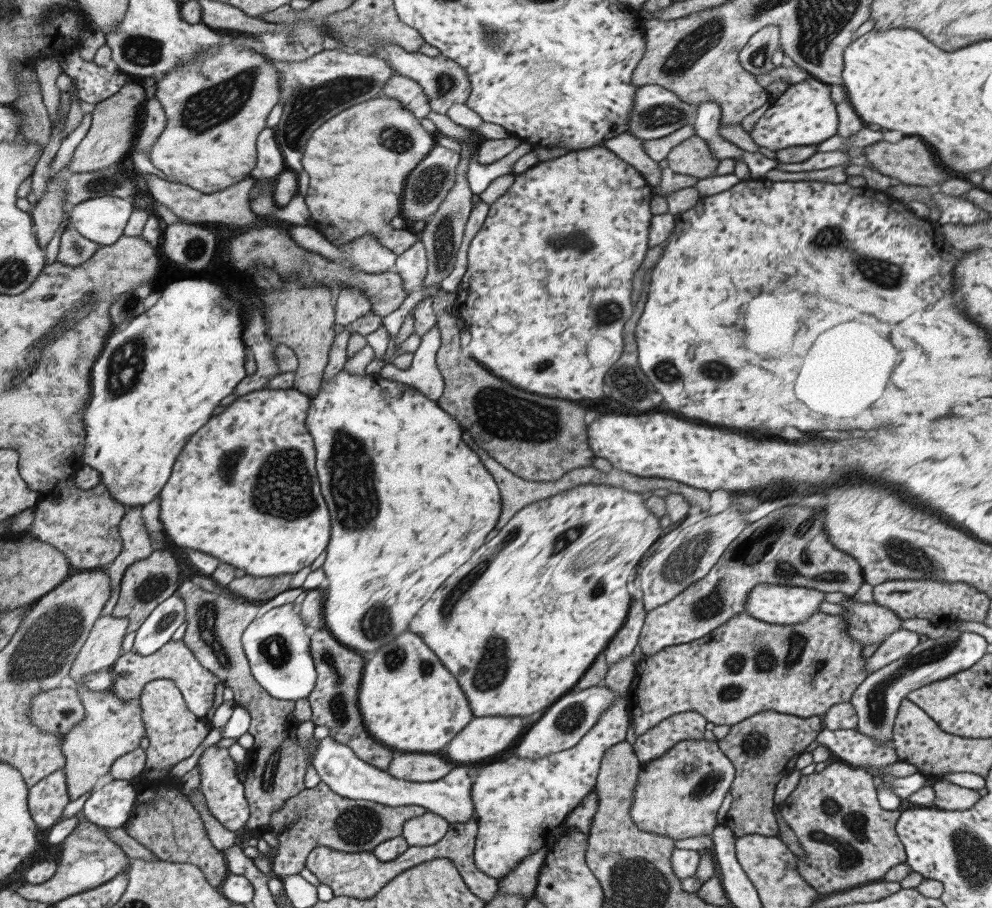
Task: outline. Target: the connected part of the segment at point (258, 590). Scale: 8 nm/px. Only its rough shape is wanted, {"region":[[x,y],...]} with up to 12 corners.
{"region":[[292,574],[242,576],[229,582],[237,599],[270,600],[291,589]]}

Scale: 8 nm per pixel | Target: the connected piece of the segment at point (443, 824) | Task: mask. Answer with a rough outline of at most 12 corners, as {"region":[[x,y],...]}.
{"region":[[426,811],[404,823],[412,846],[432,846],[447,833],[445,818]]}

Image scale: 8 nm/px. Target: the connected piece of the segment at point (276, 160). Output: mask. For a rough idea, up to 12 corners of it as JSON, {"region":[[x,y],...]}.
{"region":[[275,130],[257,136],[253,179],[276,178],[286,169]]}

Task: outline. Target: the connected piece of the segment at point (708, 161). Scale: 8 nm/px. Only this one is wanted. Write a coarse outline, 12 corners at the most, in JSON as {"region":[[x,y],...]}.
{"region":[[695,134],[672,147],[668,166],[674,172],[714,175],[720,159]]}

